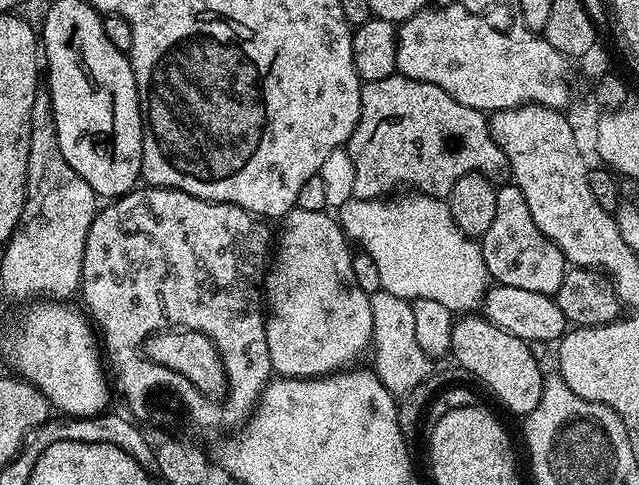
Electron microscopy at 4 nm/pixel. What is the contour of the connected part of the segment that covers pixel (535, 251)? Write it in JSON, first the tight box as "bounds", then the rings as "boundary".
{"bounds":[479,185,567,296],"boundary":[[[516,185],[508,186],[497,187],[495,218],[491,221],[491,229],[487,229],[487,233],[479,240],[490,280],[497,285],[511,285],[515,289],[531,289],[531,293],[556,296],[559,285],[563,285],[563,277],[567,270],[565,254],[541,232],[539,225],[535,225],[535,217],[531,217],[531,209],[527,209],[527,197],[523,197]]]}

